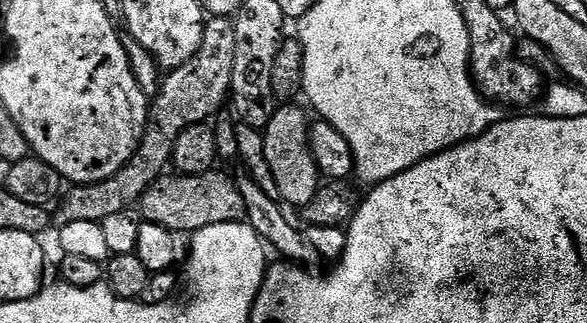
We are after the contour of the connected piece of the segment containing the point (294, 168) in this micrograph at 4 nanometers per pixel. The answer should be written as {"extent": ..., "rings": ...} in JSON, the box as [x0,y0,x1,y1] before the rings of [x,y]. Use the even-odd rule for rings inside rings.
{"extent":[261,103,321,207],"rings":[[[291,103],[276,108],[273,119],[261,130],[264,139],[264,157],[269,163],[269,171],[273,171],[273,180],[277,182],[280,198],[291,205],[302,207],[317,195],[321,187],[321,174],[313,159],[311,150],[311,131],[309,120]]]}

